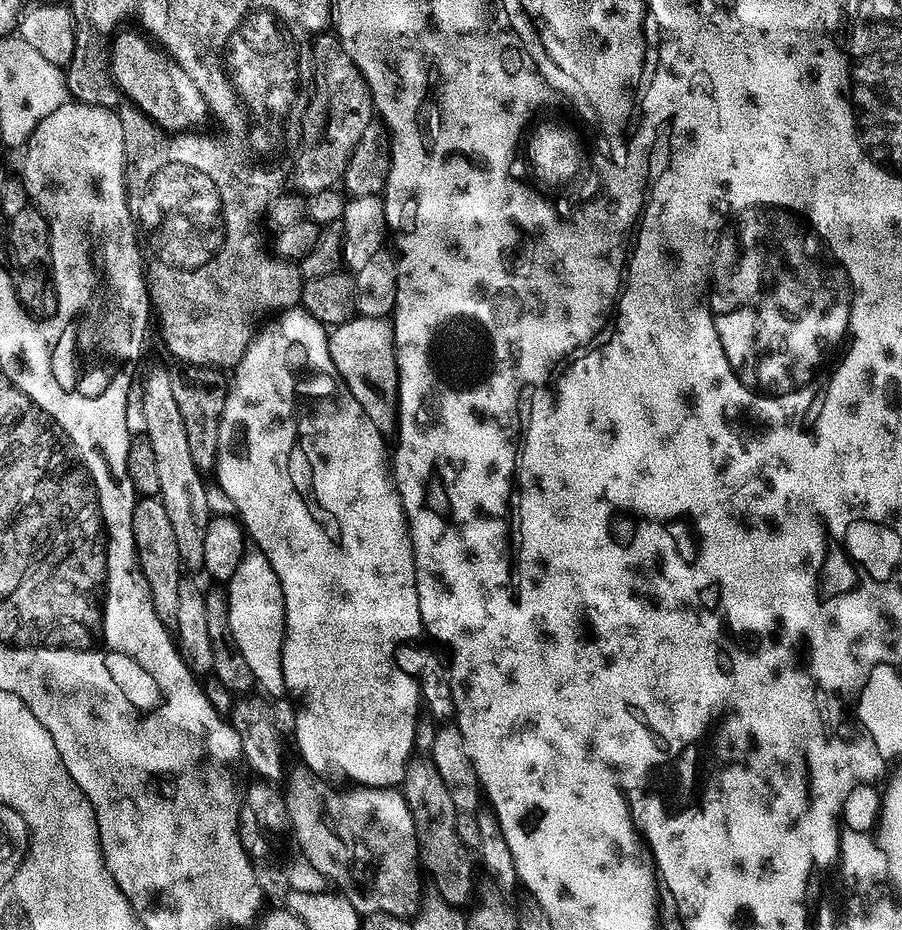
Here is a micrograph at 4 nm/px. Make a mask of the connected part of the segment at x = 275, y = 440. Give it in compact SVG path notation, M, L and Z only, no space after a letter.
M303 306L287 309L275 317L273 324L265 323L252 337L242 358L236 364L228 381L228 393L218 426L218 452L214 469L215 483L226 492L233 503L235 515L242 523L245 533L250 534L257 551L266 554L266 562L274 566L284 597L284 687L287 695L296 699L302 711L296 716L296 736L300 739L300 752L304 756L324 756L328 764L340 764L348 772L349 781L366 788L391 788L404 783L404 767L414 754L413 744L416 716L422 709L419 699L414 698L411 683L404 684L406 673L396 664L396 649L405 643L412 632L413 624L420 619L416 593L416 567L412 534L408 531L408 519L396 489L396 481L390 471L390 452L384 449L385 433L370 422L370 414L358 406L354 394L337 376L336 367L328 349L329 329L320 324Z

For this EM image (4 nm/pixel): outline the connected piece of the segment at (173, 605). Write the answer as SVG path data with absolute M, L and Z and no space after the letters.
M147 496L137 499L132 511L132 529L136 543L136 561L140 564L142 574L148 579L154 614L158 614L165 628L175 629L178 618L178 586L182 579L182 563L177 543L174 540L173 529L166 514L166 507L163 506L160 498Z

